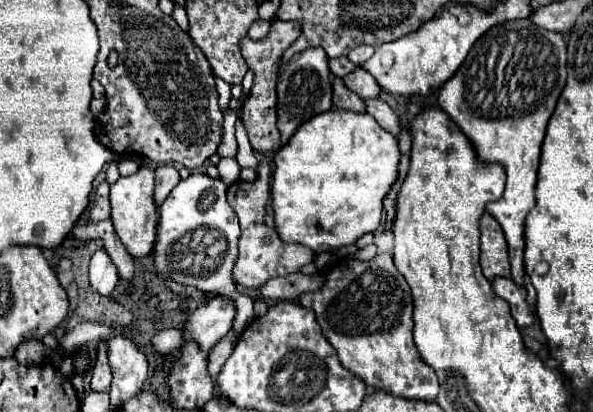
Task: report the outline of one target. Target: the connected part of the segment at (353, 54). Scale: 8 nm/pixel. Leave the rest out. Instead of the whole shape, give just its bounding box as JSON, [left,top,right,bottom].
[349,46,373,64]

